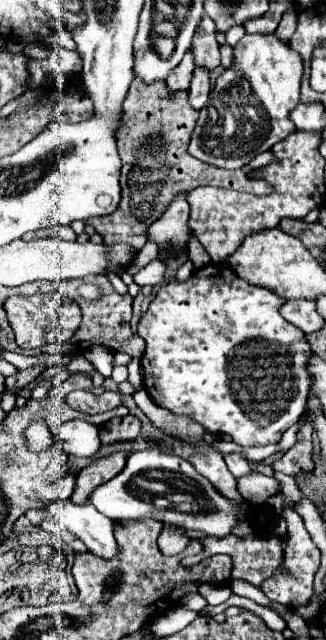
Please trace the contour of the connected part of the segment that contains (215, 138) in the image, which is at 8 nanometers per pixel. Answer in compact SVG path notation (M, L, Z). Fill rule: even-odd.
M244 34L240 42L234 46L234 62L232 62L232 78L228 78L228 68L218 76L214 90L206 106L200 110L200 118L196 130L190 140L190 154L206 164L238 170L248 164L256 154L270 150L276 142L284 140L288 134L296 130L288 114L300 102L300 80L302 80L302 56L290 48L288 42L278 40L274 34Z

